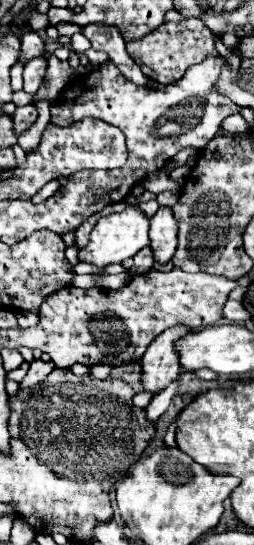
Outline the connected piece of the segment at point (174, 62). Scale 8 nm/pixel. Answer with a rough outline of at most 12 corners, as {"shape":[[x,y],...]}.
{"shape":[[199,18],[165,22],[127,42],[157,84],[219,56]]}

